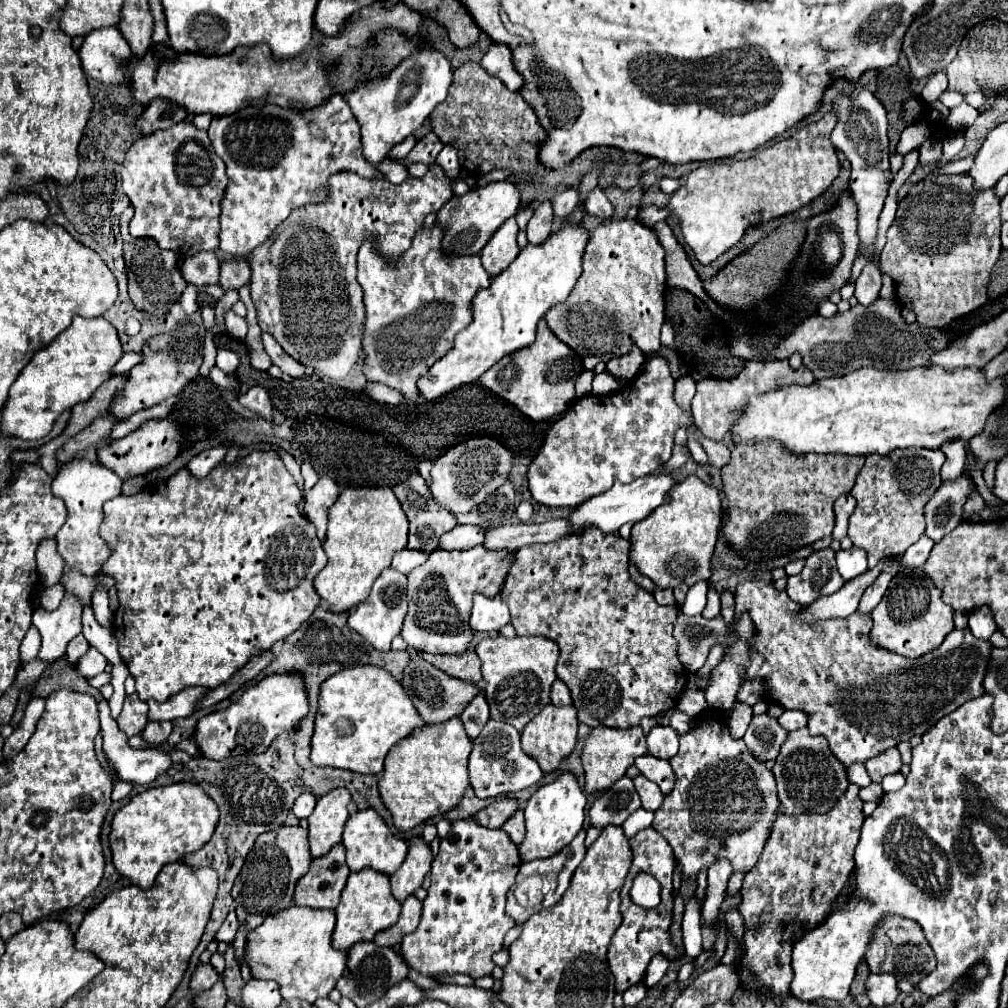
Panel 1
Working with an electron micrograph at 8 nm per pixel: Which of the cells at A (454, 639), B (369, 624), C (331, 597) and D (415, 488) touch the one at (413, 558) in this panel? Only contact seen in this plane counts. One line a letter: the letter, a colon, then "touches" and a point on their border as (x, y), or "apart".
A: touches (420, 564)
B: touches (397, 571)
C: touches (394, 554)
D: touches (418, 548)

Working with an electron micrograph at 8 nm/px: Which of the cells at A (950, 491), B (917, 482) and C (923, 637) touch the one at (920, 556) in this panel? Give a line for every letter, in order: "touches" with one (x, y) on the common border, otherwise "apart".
A: touches (930, 538)
B: touches (912, 544)
C: touches (912, 567)

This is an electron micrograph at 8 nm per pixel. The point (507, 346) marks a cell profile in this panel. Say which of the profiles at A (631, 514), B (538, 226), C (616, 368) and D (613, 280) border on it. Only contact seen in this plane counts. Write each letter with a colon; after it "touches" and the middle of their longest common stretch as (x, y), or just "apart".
A: apart
B: touches (541, 243)
C: apart
D: touches (576, 282)

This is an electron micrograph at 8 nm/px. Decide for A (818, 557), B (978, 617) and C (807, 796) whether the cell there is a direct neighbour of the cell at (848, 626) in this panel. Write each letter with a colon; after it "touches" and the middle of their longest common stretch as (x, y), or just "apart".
A: touches (792, 599)
B: touches (974, 635)
C: touches (828, 747)

